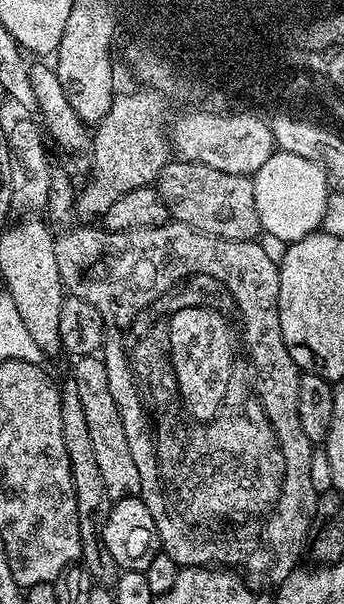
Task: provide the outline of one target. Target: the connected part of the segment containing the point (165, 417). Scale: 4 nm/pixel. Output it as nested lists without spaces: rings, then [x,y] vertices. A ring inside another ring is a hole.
[[[177,223],[157,225],[151,229],[133,229],[132,231],[124,231],[123,233],[109,233],[104,227],[97,228],[93,229],[90,225],[78,225],[75,229],[64,230],[62,234],[59,232],[54,238],[56,267],[60,267],[60,279],[62,280],[65,292],[69,296],[84,299],[84,303],[92,303],[92,307],[96,307],[96,311],[100,311],[102,335],[104,338],[100,356],[106,363],[108,388],[112,391],[112,399],[116,399],[116,407],[120,411],[120,419],[124,423],[124,435],[128,435],[128,451],[132,451],[132,459],[135,461],[136,467],[140,470],[140,487],[142,488],[140,496],[156,523],[161,552],[167,553],[179,567],[204,565],[207,567],[233,567],[238,571],[247,569],[244,577],[251,586],[270,587],[266,585],[271,585],[271,587],[277,587],[281,585],[284,579],[288,579],[290,573],[293,573],[295,569],[299,568],[301,561],[298,560],[304,557],[306,553],[306,540],[312,527],[312,515],[316,515],[316,507],[318,506],[320,495],[313,490],[311,482],[312,442],[308,439],[308,435],[304,435],[304,427],[300,427],[300,415],[296,411],[296,391],[298,390],[300,370],[298,364],[292,359],[292,355],[288,355],[288,347],[284,343],[282,332],[280,331],[280,311],[278,310],[278,296],[280,295],[279,262],[275,258],[273,261],[270,258],[269,251],[264,246],[258,245],[259,242],[257,240],[229,241],[228,239],[211,237],[209,233],[199,233],[197,229]]]

